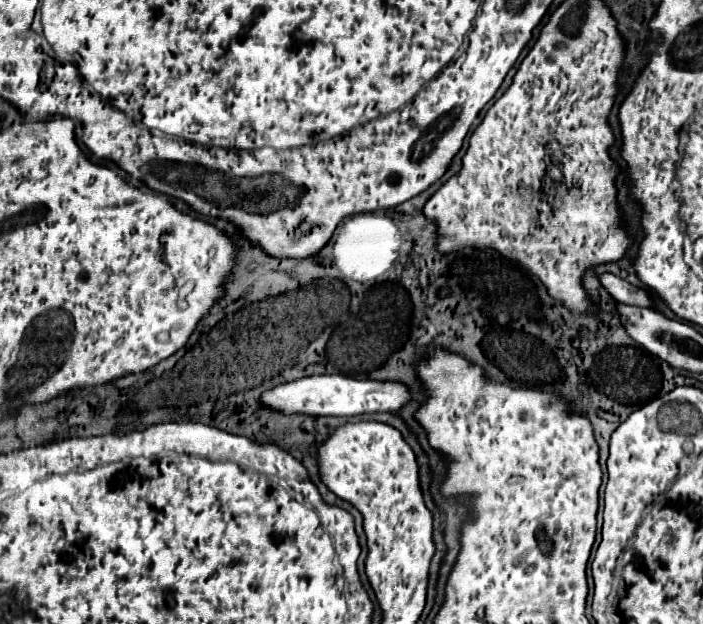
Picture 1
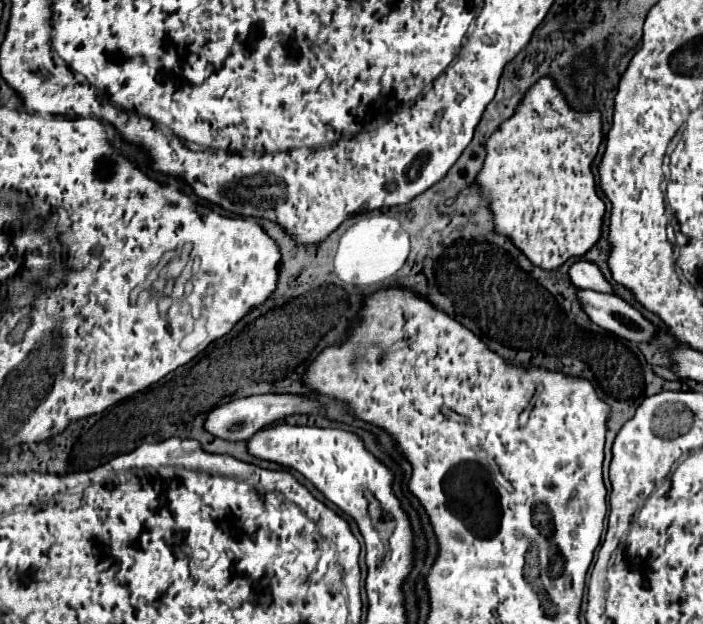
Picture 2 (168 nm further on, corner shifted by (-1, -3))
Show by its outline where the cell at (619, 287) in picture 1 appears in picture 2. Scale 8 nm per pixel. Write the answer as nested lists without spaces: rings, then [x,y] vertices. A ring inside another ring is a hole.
[[[590,261],[574,263],[568,273],[570,273],[570,279],[576,287],[592,289],[592,291],[600,291],[600,293],[614,293],[614,287],[604,279],[602,271]]]

